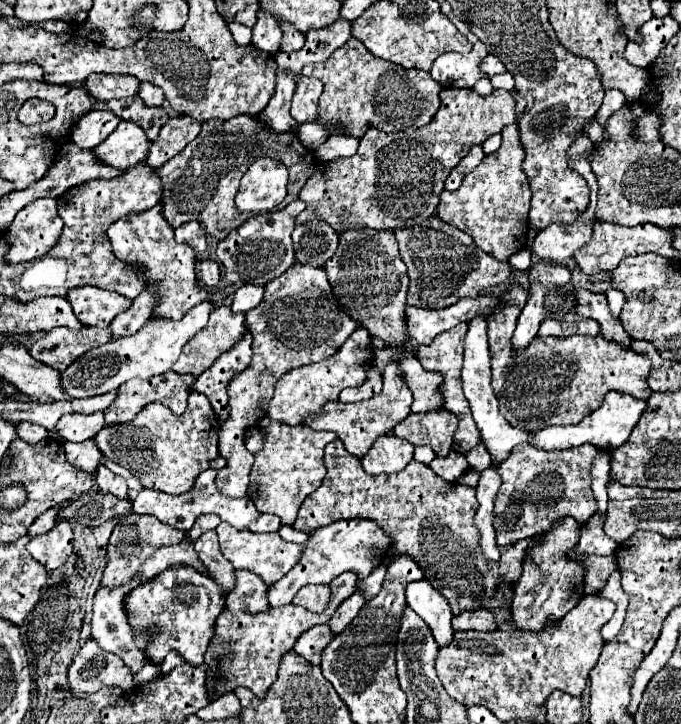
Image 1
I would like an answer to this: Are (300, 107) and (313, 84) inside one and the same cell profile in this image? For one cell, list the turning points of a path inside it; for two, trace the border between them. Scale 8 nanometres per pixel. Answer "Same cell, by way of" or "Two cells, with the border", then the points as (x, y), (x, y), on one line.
Same cell, by way of (313, 95)

